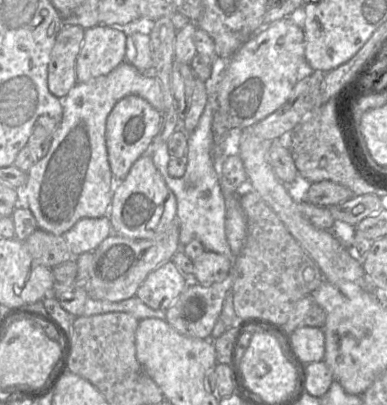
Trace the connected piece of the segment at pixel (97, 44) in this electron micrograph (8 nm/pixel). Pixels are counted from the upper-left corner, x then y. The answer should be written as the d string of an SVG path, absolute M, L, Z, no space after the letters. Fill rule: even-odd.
M98 24L85 29L75 70L77 82L106 75L125 61L126 34L118 27Z

